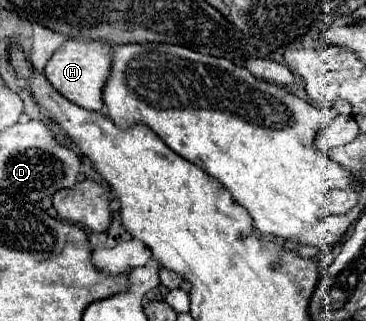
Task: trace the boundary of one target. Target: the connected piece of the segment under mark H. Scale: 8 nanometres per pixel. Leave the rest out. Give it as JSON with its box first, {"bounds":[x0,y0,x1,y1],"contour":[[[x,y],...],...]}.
{"bounds":[45,39,115,111],"contour":[[[67,39],[49,59],[47,67],[45,67],[45,77],[49,79],[49,83],[53,83],[53,87],[67,97],[69,101],[73,101],[79,107],[85,107],[89,111],[101,111],[103,109],[103,87],[105,81],[111,75],[111,67],[113,67],[113,47],[115,43],[111,41],[103,41],[103,39],[95,39],[95,41],[75,41],[75,39]]]}

